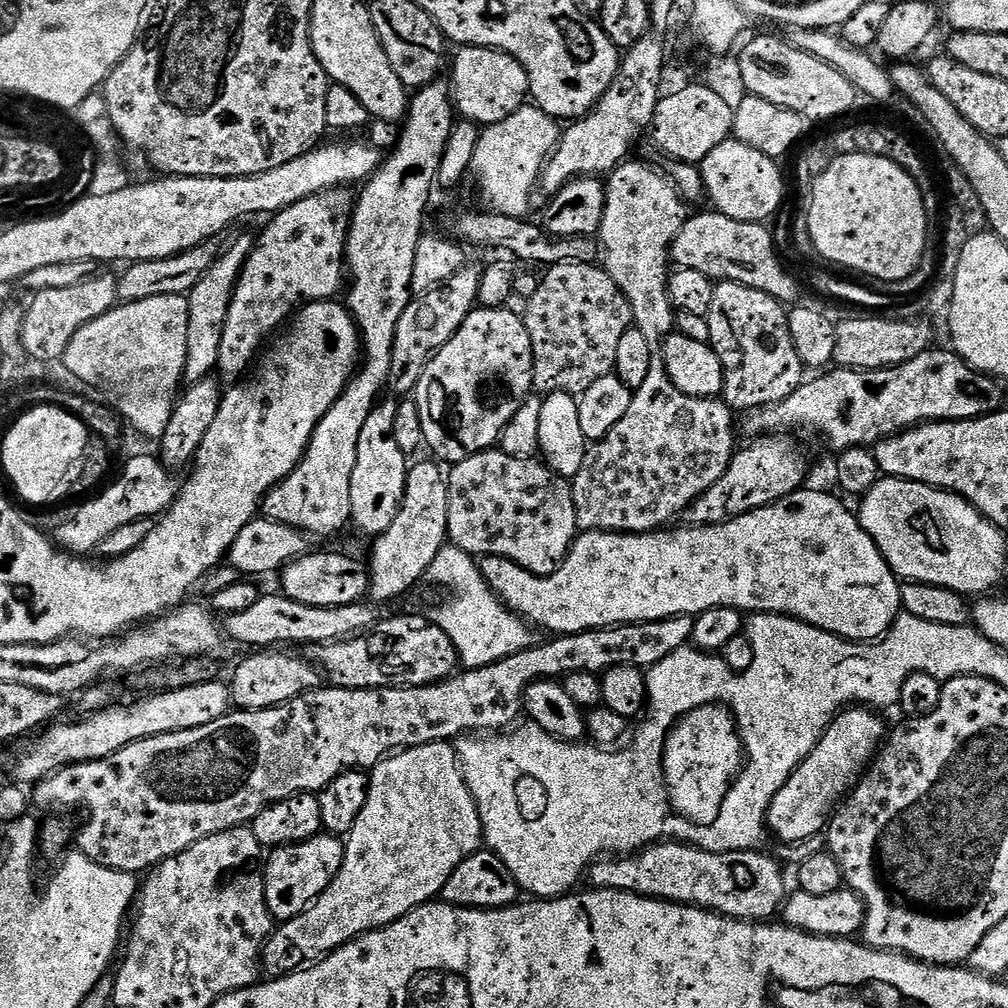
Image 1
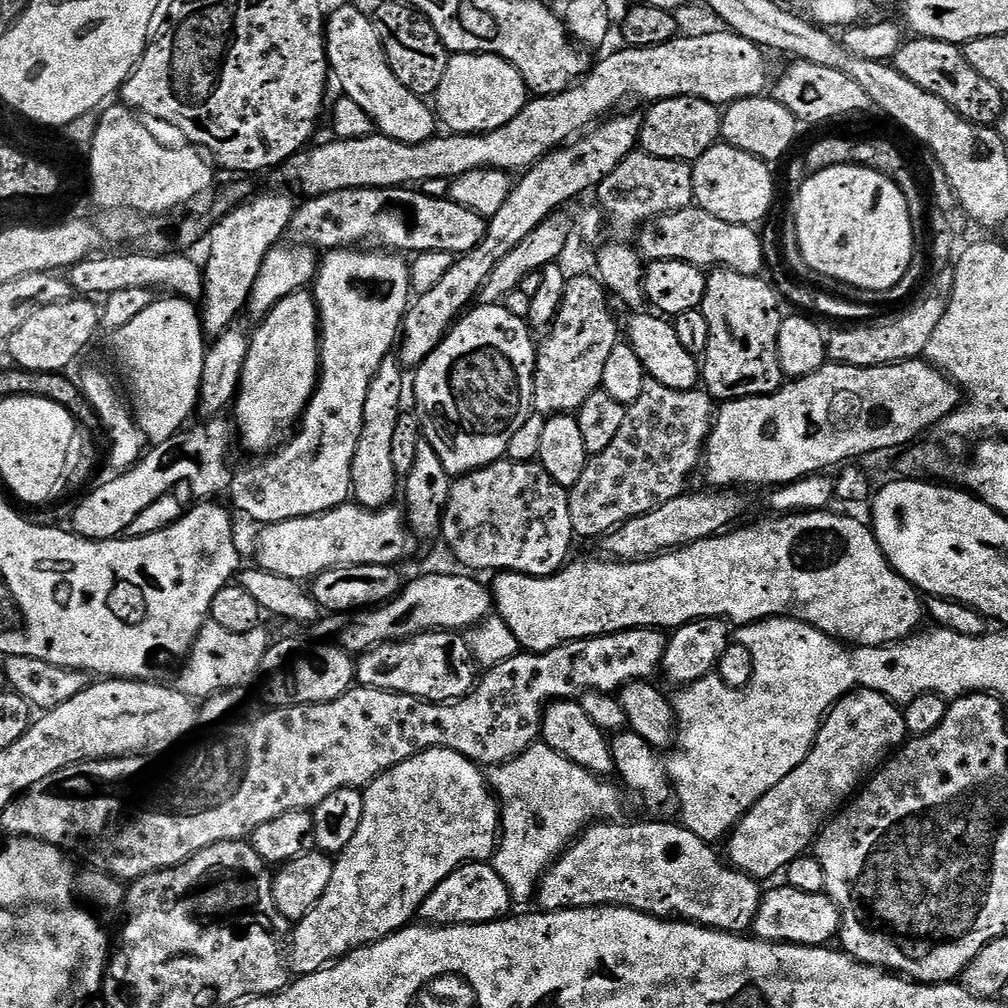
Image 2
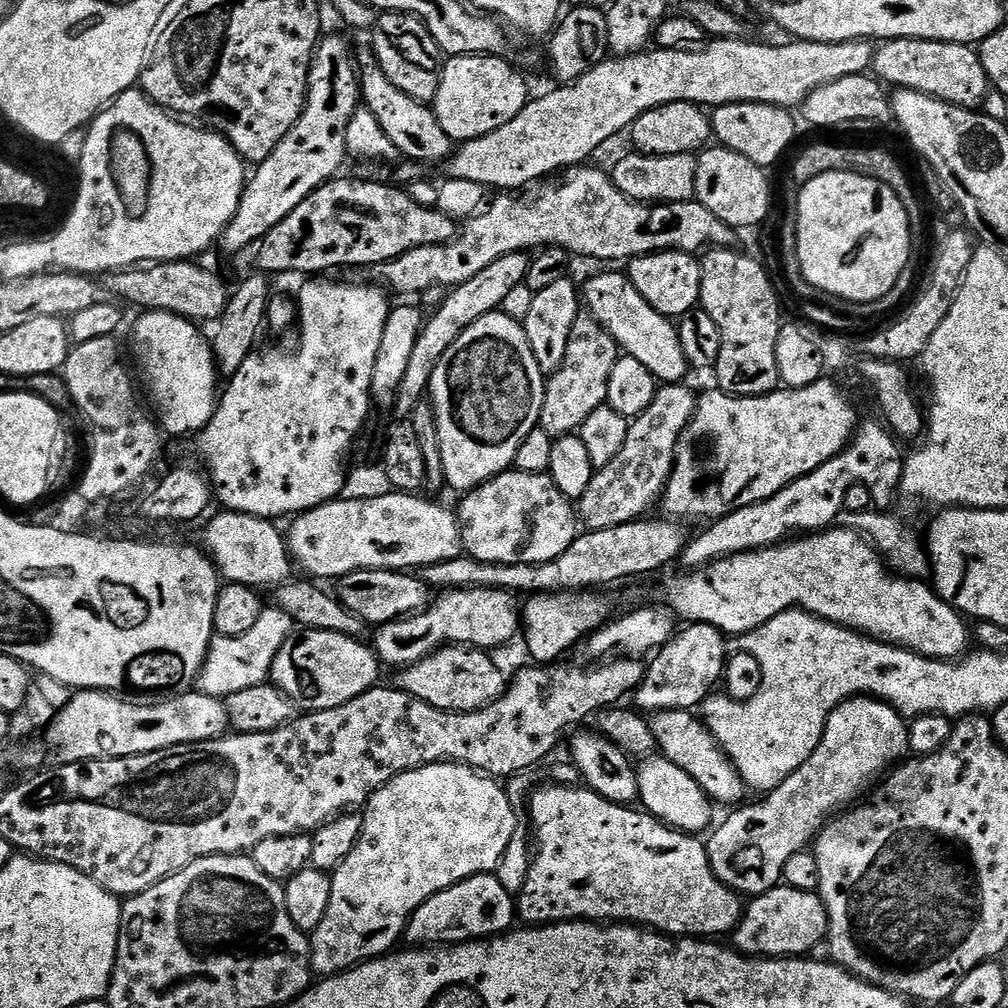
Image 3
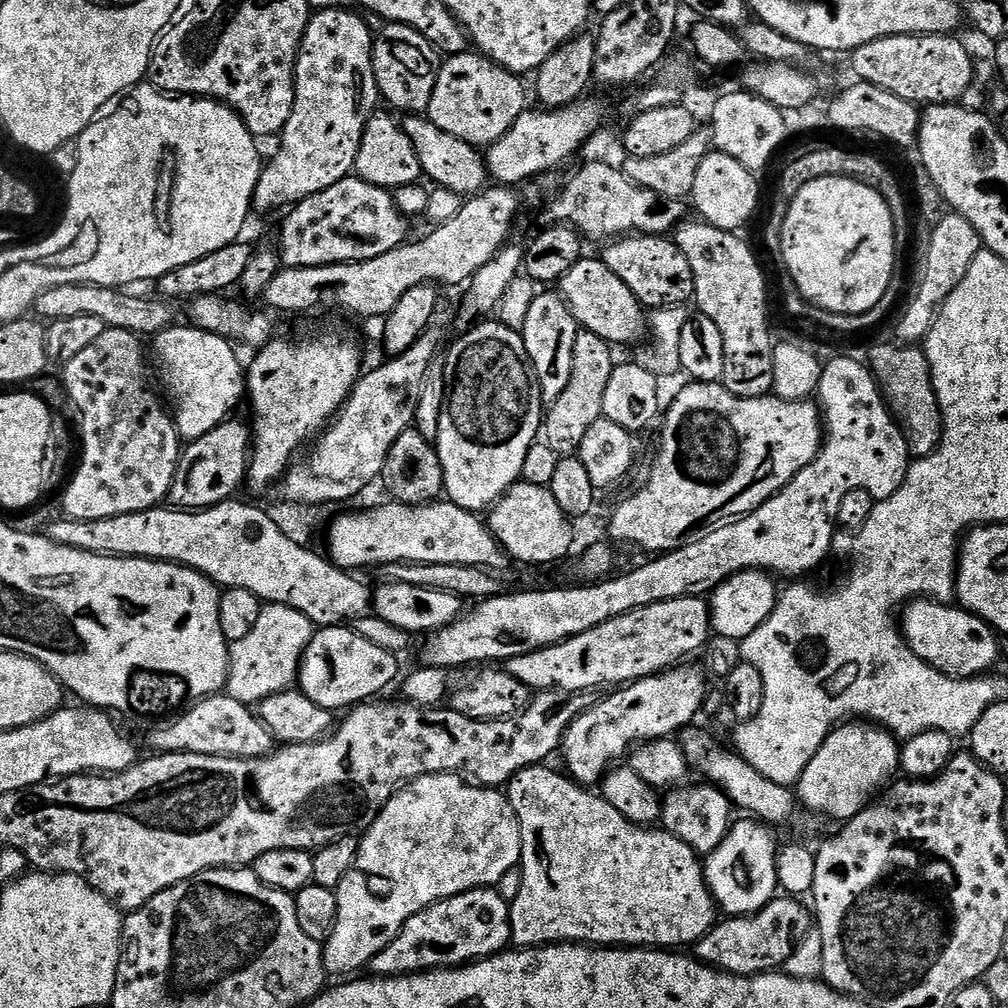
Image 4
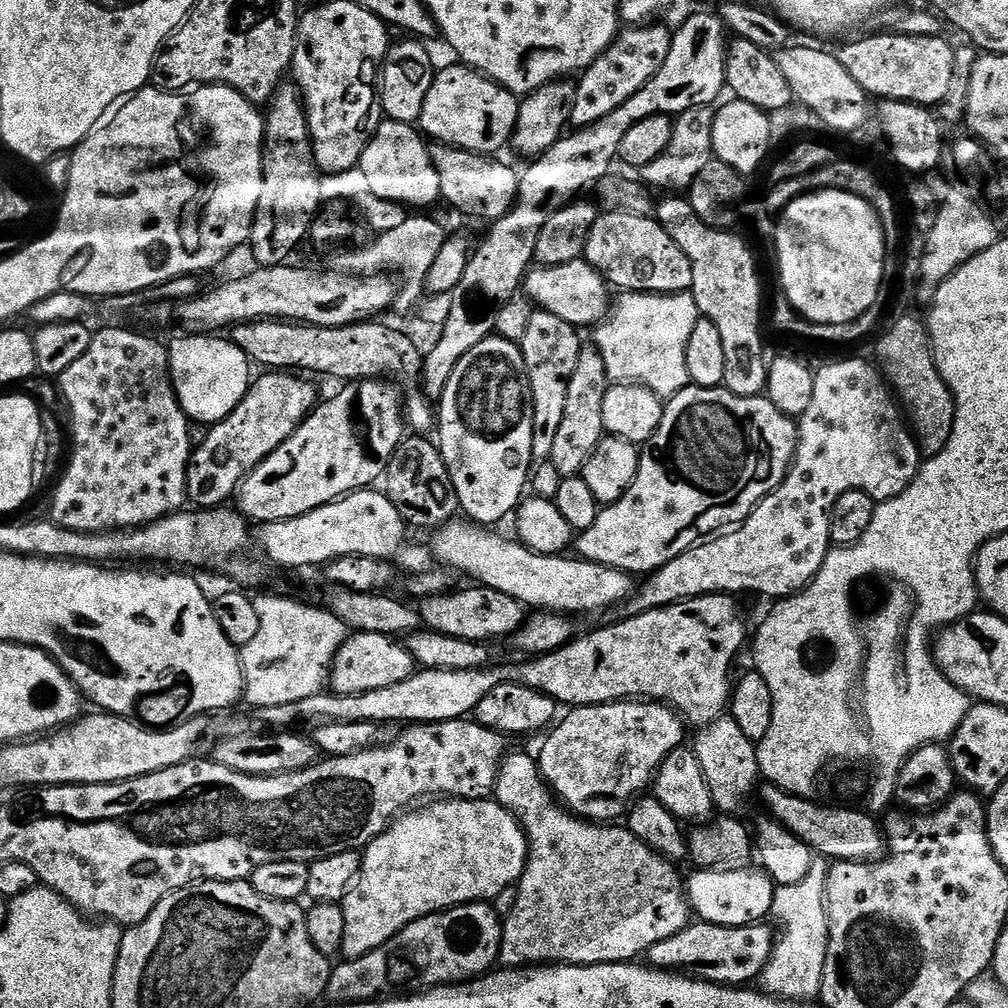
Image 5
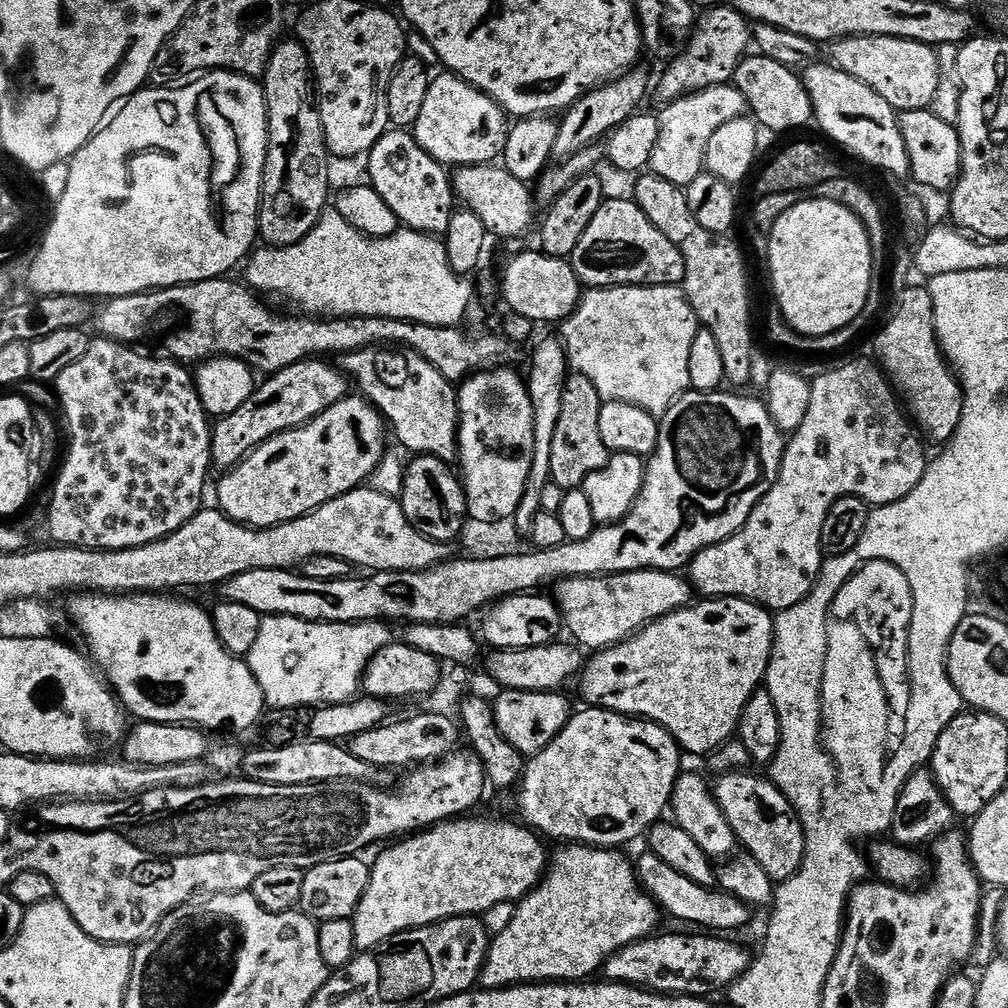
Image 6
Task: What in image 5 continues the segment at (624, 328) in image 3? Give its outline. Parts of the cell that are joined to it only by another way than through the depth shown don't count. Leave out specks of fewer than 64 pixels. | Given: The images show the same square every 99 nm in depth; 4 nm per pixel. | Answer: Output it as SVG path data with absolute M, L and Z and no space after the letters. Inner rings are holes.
M583 258L553 268L533 267L524 277L522 292L533 305L557 315L563 322L573 324L580 330L584 330L587 324L599 324L610 311L608 281L593 264Z

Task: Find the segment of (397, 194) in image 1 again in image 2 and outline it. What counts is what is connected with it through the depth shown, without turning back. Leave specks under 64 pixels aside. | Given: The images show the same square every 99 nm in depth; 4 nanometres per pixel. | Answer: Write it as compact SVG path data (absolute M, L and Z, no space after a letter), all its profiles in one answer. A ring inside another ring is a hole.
M353 246L333 248L325 256L328 257L319 261L314 281L316 308L320 311L320 378L316 382L316 392L299 421L298 431L291 437L293 440L289 439L283 446L265 455L261 464L248 464L238 469L228 484L228 492L232 495L231 507L237 513L245 512L260 526L286 522L290 518L317 516L349 503L354 450L358 450L358 438L362 434L366 393L370 390L370 382L374 382L374 374L378 374L378 366L382 366L382 362L397 347L404 314L413 295L410 264L403 255L391 250L361 250Z

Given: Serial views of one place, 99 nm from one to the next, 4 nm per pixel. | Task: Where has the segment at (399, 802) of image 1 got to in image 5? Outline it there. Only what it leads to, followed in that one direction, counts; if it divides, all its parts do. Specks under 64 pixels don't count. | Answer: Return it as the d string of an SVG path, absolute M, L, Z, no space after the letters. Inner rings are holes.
M440 798L429 808L408 810L389 824L386 831L363 849L360 875L342 901L346 914L346 938L343 955L349 960L370 954L403 928L459 904L492 902L502 890L519 885L528 861L528 839L524 830L495 799L453 800Z

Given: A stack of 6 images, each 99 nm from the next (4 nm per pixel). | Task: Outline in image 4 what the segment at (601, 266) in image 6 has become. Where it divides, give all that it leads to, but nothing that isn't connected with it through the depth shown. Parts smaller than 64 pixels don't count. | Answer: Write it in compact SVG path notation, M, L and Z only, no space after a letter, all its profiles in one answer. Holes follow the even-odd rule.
M633 234L613 240L605 248L608 249L602 253L604 265L618 274L626 286L630 286L645 309L678 308L687 305L687 300L689 303L695 297L694 270L690 270L690 262L676 245L675 239Z

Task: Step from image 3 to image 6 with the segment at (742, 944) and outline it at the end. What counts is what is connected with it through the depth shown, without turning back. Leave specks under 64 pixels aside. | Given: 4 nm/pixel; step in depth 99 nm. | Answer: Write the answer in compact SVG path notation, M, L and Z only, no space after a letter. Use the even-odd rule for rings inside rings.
M653 934L647 940L639 940L622 951L614 953L605 962L602 976L605 981L613 984L630 984L645 990L661 993L665 996L698 996L707 997L708 992L727 989L742 973L752 965L753 953L748 953L740 944L732 940L724 940L720 934L700 934L704 936L660 936Z

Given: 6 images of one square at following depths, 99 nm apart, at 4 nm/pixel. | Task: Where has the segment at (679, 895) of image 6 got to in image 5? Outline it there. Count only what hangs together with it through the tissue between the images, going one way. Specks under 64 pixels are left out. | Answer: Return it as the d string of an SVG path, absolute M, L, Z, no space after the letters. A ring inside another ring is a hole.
M749 866L746 868L739 868L737 872L717 872L715 870L696 870L693 871L693 876L690 875L686 880L686 891L688 893L688 902L693 913L696 912L701 921L705 924L717 924L718 926L730 926L731 928L737 928L738 926L746 926L747 924L758 924L769 919L770 913L772 911L772 903L774 902L774 894L776 893L776 888L773 885L772 879L768 876L767 872L761 870L756 866Z

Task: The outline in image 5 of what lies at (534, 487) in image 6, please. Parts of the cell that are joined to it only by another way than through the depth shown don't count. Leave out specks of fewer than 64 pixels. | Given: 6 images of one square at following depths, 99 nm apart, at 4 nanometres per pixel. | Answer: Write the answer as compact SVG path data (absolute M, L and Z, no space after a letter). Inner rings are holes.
M535 309L528 322L521 352L526 362L528 380L531 382L532 409L534 410L534 437L531 442L534 466L549 463L554 450L554 441L566 412L566 393L570 378L578 364L578 354L582 347L576 326L563 322L562 318L548 311Z

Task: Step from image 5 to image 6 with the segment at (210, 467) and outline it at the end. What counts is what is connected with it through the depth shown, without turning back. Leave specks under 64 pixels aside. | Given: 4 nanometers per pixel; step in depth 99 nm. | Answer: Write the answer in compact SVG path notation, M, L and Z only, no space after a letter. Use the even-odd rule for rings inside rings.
M324 358L300 360L294 366L286 366L280 372L271 373L264 385L253 387L252 396L242 402L238 410L215 421L212 430L212 468L235 468L246 459L259 444L264 444L280 432L301 428L318 414L330 410L350 392L350 380L339 367Z

